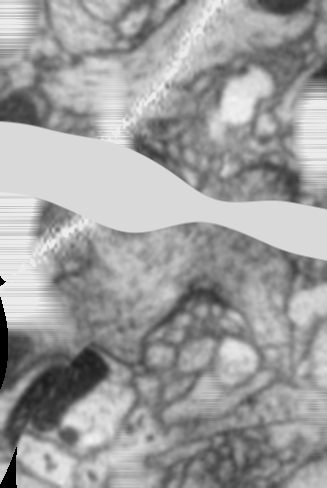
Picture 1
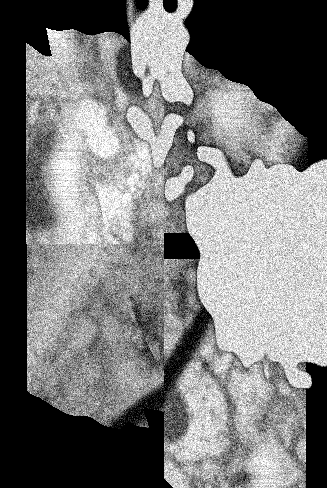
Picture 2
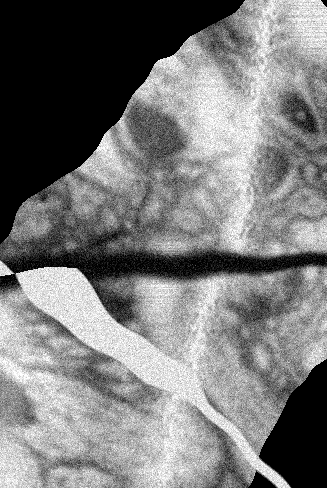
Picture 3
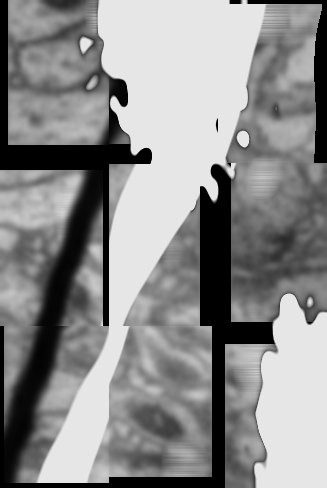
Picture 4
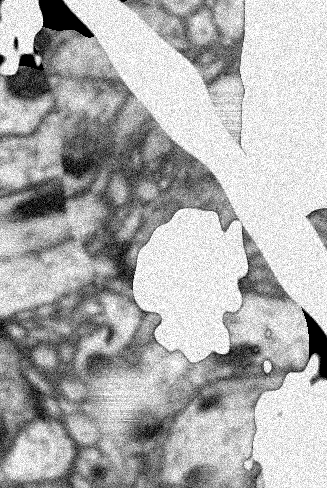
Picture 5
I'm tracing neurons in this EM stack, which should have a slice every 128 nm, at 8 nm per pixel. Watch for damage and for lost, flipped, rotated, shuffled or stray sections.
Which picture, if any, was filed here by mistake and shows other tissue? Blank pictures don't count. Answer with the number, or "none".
none

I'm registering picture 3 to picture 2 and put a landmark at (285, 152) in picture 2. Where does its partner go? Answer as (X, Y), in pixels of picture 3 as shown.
(133, 158)

